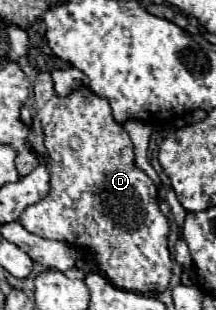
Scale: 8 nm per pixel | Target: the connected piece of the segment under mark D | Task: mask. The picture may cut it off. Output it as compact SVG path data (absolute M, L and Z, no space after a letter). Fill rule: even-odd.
M38 73L36 83L34 83L34 93L36 93L36 115L40 117L42 129L44 129L44 145L48 149L48 161L46 161L46 169L50 173L50 193L42 199L42 203L36 203L32 207L28 207L22 215L20 215L20 225L24 229L28 229L34 235L40 235L44 239L56 239L56 241L64 241L70 245L78 245L78 247L88 247L94 251L94 261L98 265L98 269L104 273L104 277L118 289L126 289L126 291L134 291L134 293L162 293L172 277L172 259L170 259L170 251L168 251L168 219L164 217L164 213L158 207L158 193L156 193L156 185L154 181L136 167L134 163L134 145L130 141L130 135L126 133L126 129L116 123L112 119L112 111L106 99L98 97L96 93L92 93L88 87L78 87L72 93L68 93L66 97L58 97L54 91L54 83L50 73ZM70 139L76 139L76 147L70 145Z

